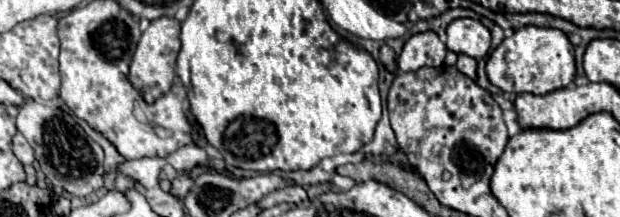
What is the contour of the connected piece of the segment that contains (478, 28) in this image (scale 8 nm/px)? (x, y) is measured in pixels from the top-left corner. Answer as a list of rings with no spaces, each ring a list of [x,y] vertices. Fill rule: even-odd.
[[[454,19],[448,27],[446,27],[446,35],[448,35],[448,39],[446,39],[446,47],[450,49],[450,51],[454,51],[454,53],[464,53],[464,55],[470,55],[470,57],[474,57],[474,59],[480,59],[480,57],[484,57],[486,53],[488,53],[488,49],[490,49],[490,31],[478,21],[478,19]]]

